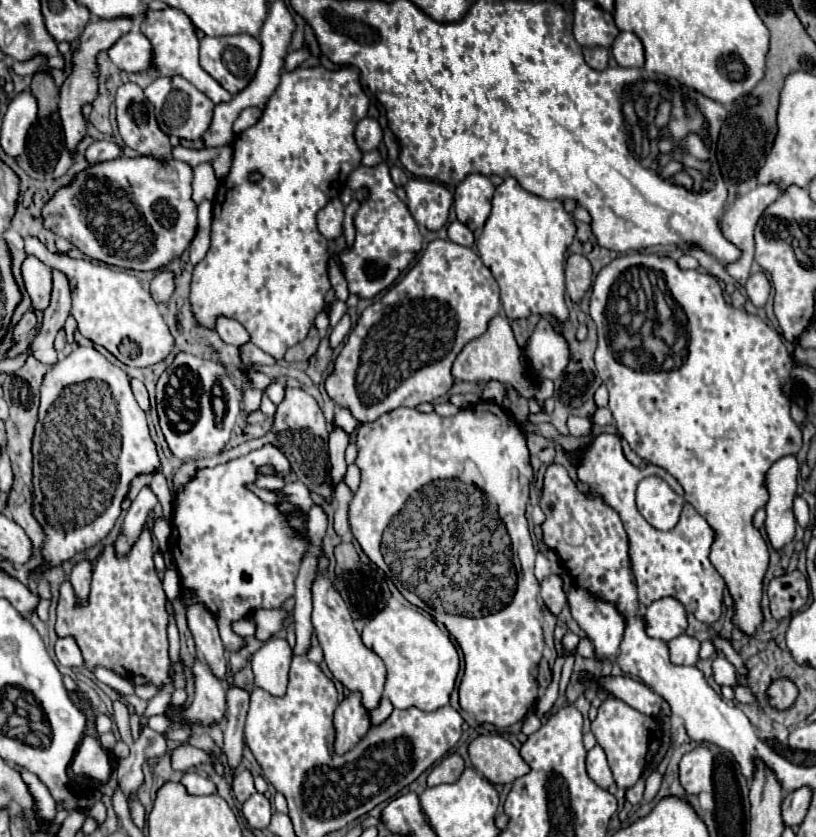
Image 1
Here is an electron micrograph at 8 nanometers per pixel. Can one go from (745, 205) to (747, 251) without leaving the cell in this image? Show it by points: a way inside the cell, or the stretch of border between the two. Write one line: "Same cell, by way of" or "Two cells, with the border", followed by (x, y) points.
Same cell, by way of (744, 228)

